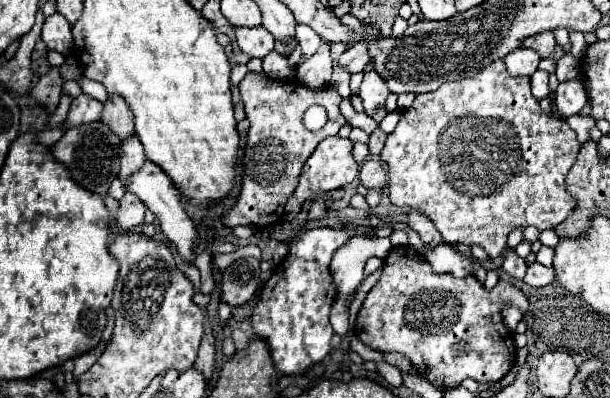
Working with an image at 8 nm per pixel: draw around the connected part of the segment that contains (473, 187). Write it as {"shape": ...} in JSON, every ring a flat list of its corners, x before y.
{"shape":[[497,59,495,63,487,65,485,69,481,69,475,77,471,79,461,79,461,81,451,81,451,83,443,83,439,89,429,91,429,93,421,93,415,97,413,105,409,109,405,109,401,113,401,119,395,127,393,133,387,135,385,147,381,151,381,159,387,165,387,175,389,175,389,199,391,203,399,205,399,207,411,207,417,209,419,213,427,215,433,225,437,227,437,231,441,233,441,239,449,245,481,245,485,249,485,253,489,253,491,257,497,257,505,243,507,243,507,235,511,233,511,229,515,227,527,227,527,225,535,225,537,229,553,229,557,223,565,221,569,215,573,215,573,211,577,209,577,199,571,197,571,193,567,191,565,185,565,177,569,173,569,169,573,167,577,155,579,155,579,141,575,131,567,125,565,119,559,119,557,115,545,115,539,109,539,101,531,95,531,83,529,79,517,79,511,77,505,71,505,63,501,59]]}

